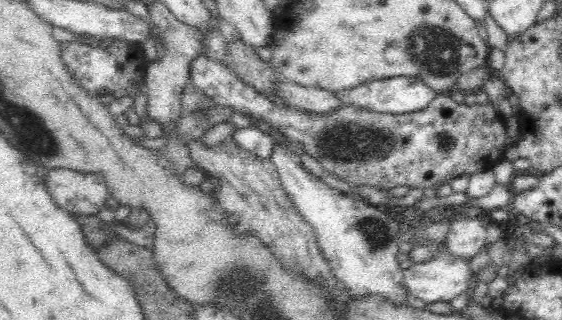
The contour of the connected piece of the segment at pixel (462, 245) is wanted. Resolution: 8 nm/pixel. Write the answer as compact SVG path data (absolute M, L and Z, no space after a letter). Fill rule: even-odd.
M461 215L450 223L445 248L457 257L469 260L483 249L485 238L486 228L477 217Z

